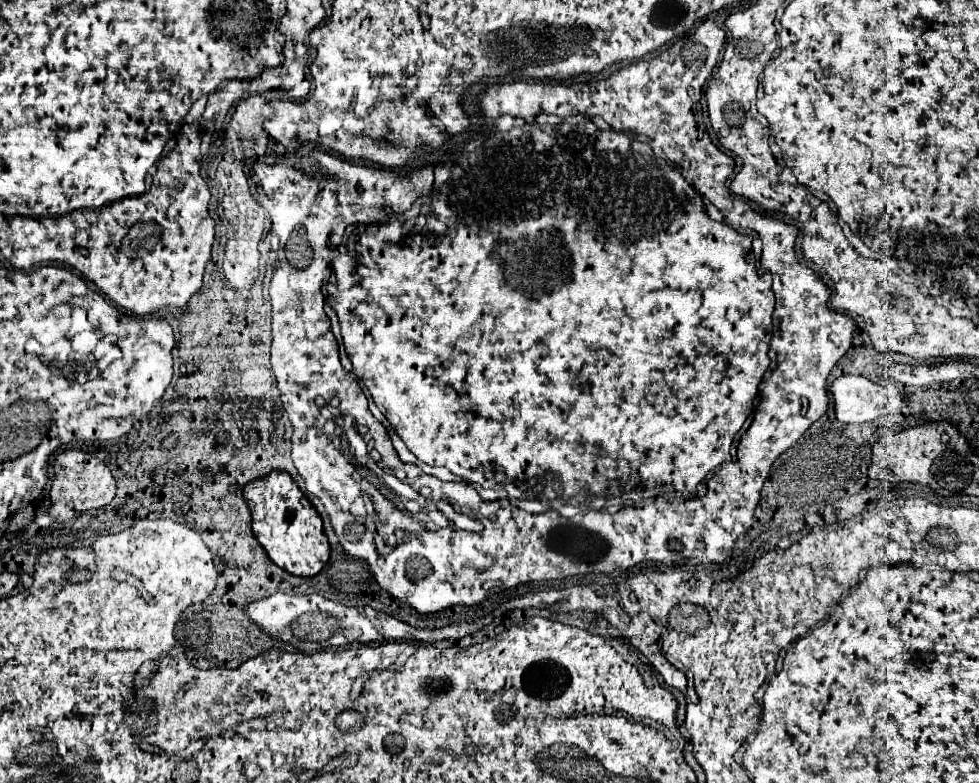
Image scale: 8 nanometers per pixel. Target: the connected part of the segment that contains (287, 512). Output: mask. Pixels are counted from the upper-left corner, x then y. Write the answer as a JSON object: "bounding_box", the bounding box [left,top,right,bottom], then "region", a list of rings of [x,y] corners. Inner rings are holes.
{"bounding_box":[244,470,330,576],"region":[[[272,470],[268,476],[248,482],[244,486],[244,498],[252,512],[254,536],[276,566],[296,576],[314,576],[324,568],[330,556],[330,546],[322,530],[322,520],[290,474]]]}

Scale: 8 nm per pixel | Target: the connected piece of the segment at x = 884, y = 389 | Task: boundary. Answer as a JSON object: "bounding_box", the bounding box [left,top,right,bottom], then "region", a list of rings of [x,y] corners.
{"bounding_box":[830,376,912,424],"region":[[[840,376],[834,380],[830,386],[832,396],[834,396],[834,408],[836,408],[836,418],[844,424],[864,424],[864,422],[874,422],[880,416],[896,414],[898,408],[902,406],[902,395],[908,390],[907,386],[912,384],[903,384],[894,386],[894,384],[876,384],[864,376]]]}

